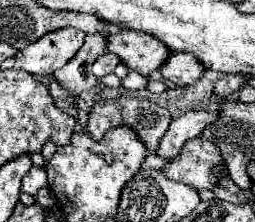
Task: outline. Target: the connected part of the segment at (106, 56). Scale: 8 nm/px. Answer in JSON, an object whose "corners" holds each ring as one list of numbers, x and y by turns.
{"corners":[[104,52,100,58,96,58,96,62,92,66,92,72,94,72,96,78,102,78,106,74,112,74,118,64,120,64,120,58,116,58,116,54]]}

